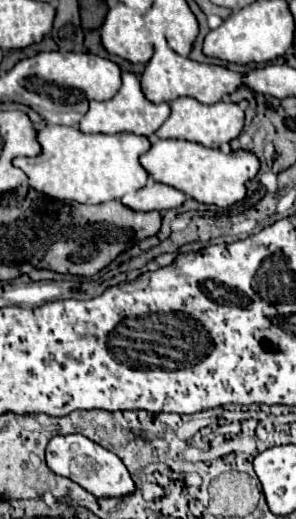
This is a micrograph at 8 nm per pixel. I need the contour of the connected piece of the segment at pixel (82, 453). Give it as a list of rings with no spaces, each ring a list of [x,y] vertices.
[[[57,435],[49,441],[47,449],[69,449],[69,451],[47,451],[47,465],[53,473],[67,477],[81,485],[85,491],[95,495],[97,499],[111,499],[111,497],[127,497],[135,493],[135,481],[131,479],[125,463],[111,451],[103,449],[101,445],[93,443],[83,435]]]

